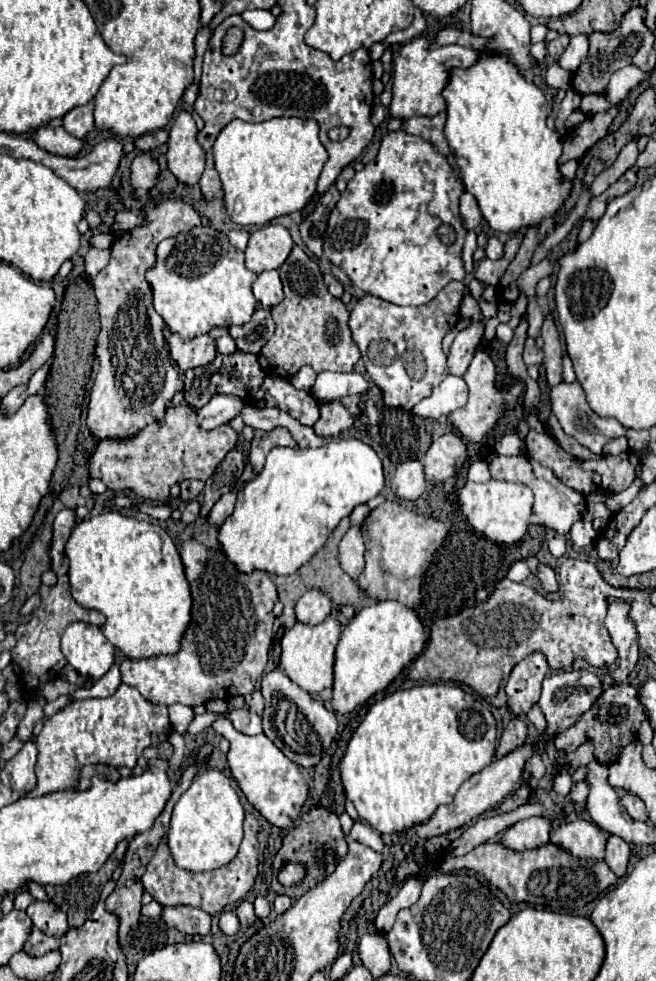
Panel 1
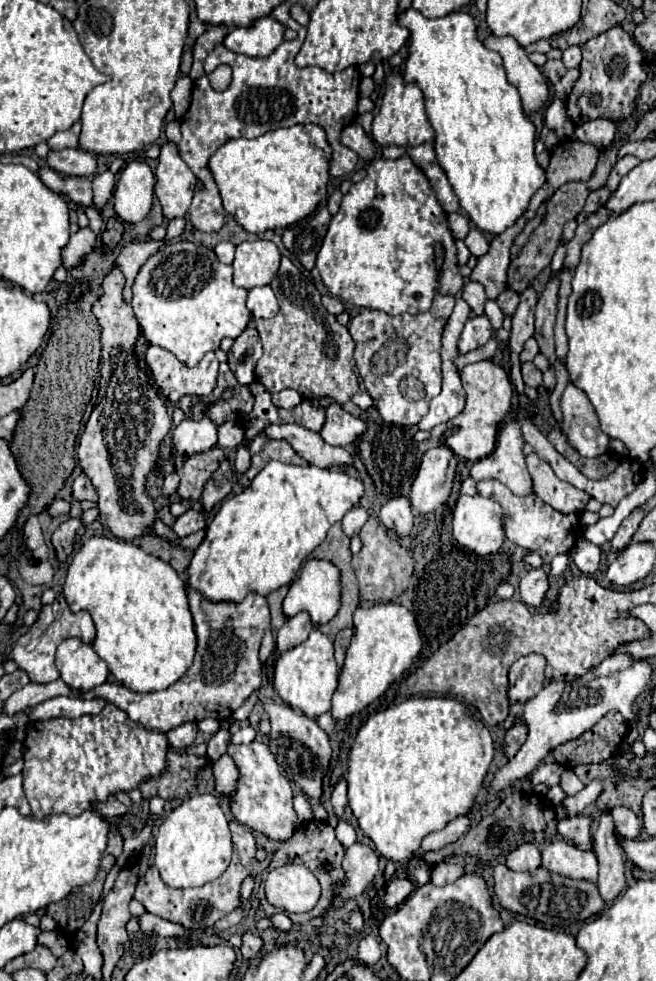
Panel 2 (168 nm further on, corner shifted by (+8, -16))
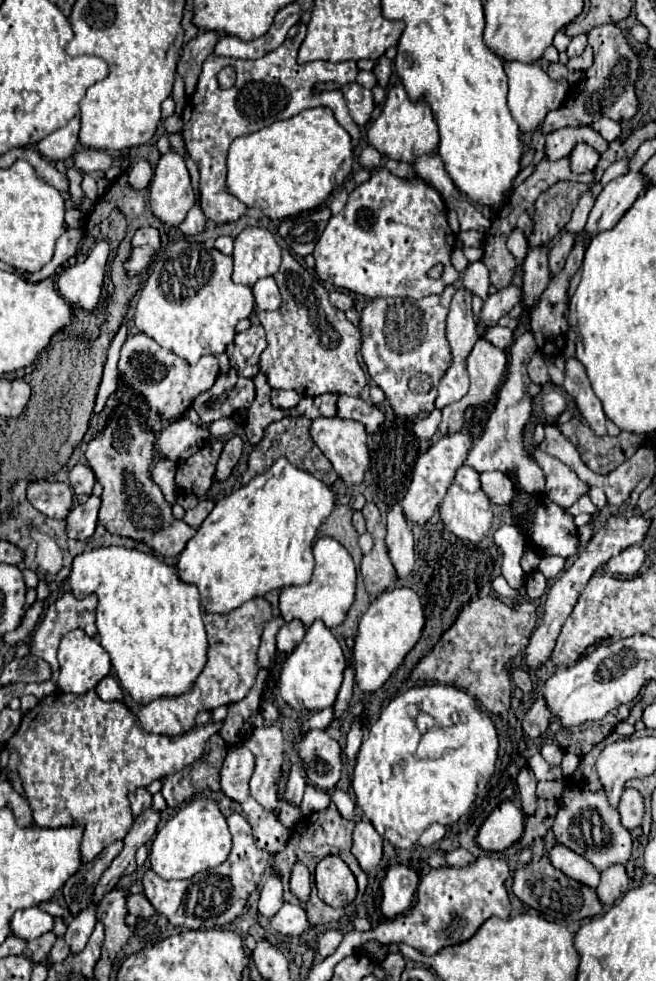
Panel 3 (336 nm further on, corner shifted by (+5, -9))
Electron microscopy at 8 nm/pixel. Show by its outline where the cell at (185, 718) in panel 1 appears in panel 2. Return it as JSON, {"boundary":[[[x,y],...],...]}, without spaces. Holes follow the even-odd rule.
{"boundary":[[[184,722],[184,724],[180,724],[180,726],[176,726],[176,728],[172,728],[172,730],[166,732],[166,736],[168,736],[168,746],[174,748],[174,750],[186,748],[188,744],[194,742],[196,732],[198,732],[196,722]]]}

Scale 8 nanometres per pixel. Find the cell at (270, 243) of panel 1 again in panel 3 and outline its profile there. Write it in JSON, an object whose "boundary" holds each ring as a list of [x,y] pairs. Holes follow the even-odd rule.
{"boundary":[[[247,227],[235,239],[233,281],[255,285],[255,281],[275,275],[281,265],[281,249],[275,237],[261,227]]]}

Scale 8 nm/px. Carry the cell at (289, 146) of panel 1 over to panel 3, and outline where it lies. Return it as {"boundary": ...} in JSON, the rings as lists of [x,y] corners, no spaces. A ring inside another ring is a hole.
{"boundary":[[[315,107],[301,111],[291,119],[275,121],[257,133],[237,137],[229,147],[227,185],[231,195],[235,195],[247,207],[259,207],[269,219],[281,221],[301,211],[319,207],[337,187],[345,183],[345,179],[353,169],[353,161],[355,161],[355,145],[351,135],[335,121],[331,109]]]}

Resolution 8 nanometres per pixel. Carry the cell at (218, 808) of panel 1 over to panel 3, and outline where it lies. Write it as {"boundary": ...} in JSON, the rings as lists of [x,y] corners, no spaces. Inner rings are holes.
{"boundary":[[[203,797],[189,801],[155,835],[149,851],[149,867],[163,879],[191,879],[195,873],[221,865],[231,851],[231,835],[219,807]]]}

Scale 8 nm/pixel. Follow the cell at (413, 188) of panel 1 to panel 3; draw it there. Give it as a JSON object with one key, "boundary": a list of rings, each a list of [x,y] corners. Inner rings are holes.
{"boundary":[[[377,169],[373,171],[369,181],[357,185],[357,189],[349,195],[345,209],[329,219],[313,251],[315,273],[319,275],[319,279],[335,287],[343,287],[365,297],[423,299],[427,295],[441,293],[447,285],[457,281],[459,273],[449,261],[453,247],[455,233],[447,223],[447,209],[441,195],[423,179],[403,181],[391,175],[387,169]],[[437,263],[443,265],[443,275],[439,279],[429,279],[427,271]]]}

